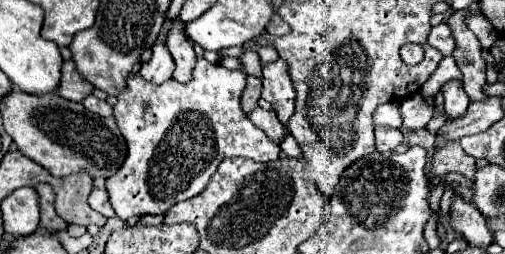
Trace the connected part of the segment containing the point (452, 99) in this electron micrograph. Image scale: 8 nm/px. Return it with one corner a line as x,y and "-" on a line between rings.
461,80
445,82
441,92
443,92
443,98
445,98
445,112
447,112
449,120
453,120
457,116
463,116
467,106
469,106
469,98
467,98
467,94
463,90

